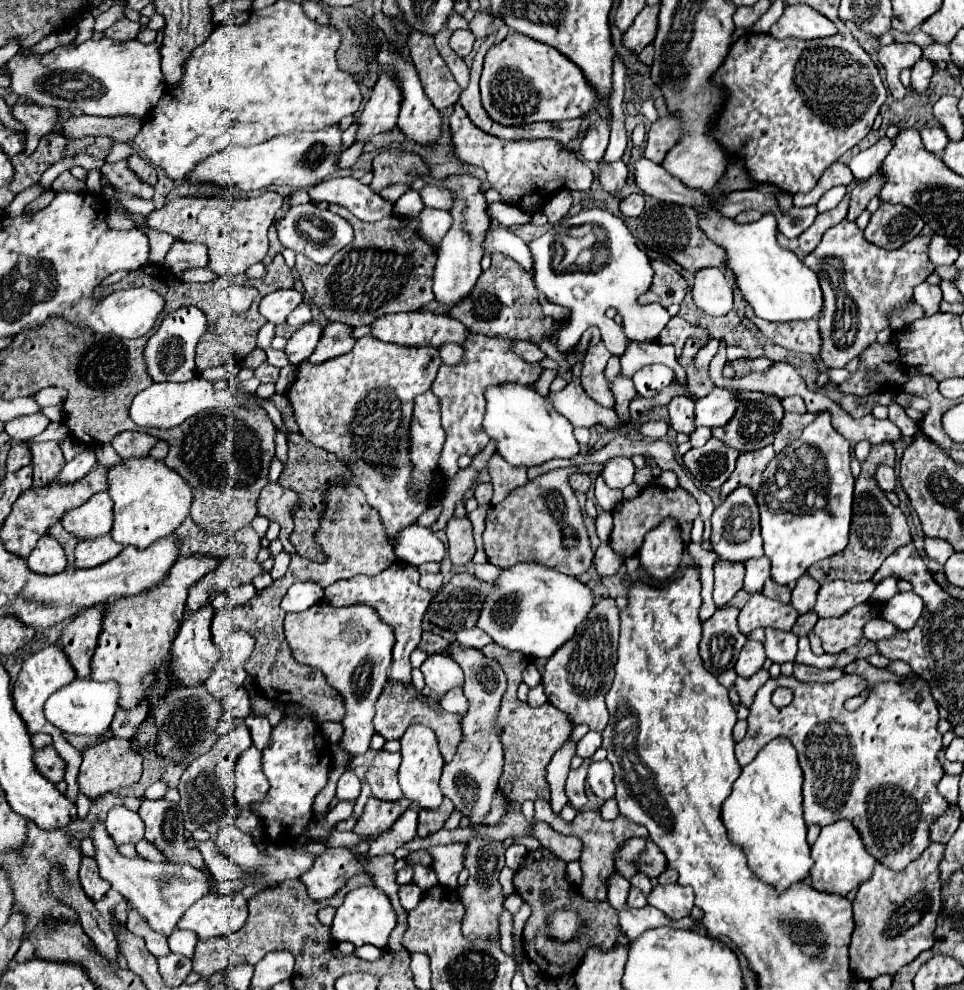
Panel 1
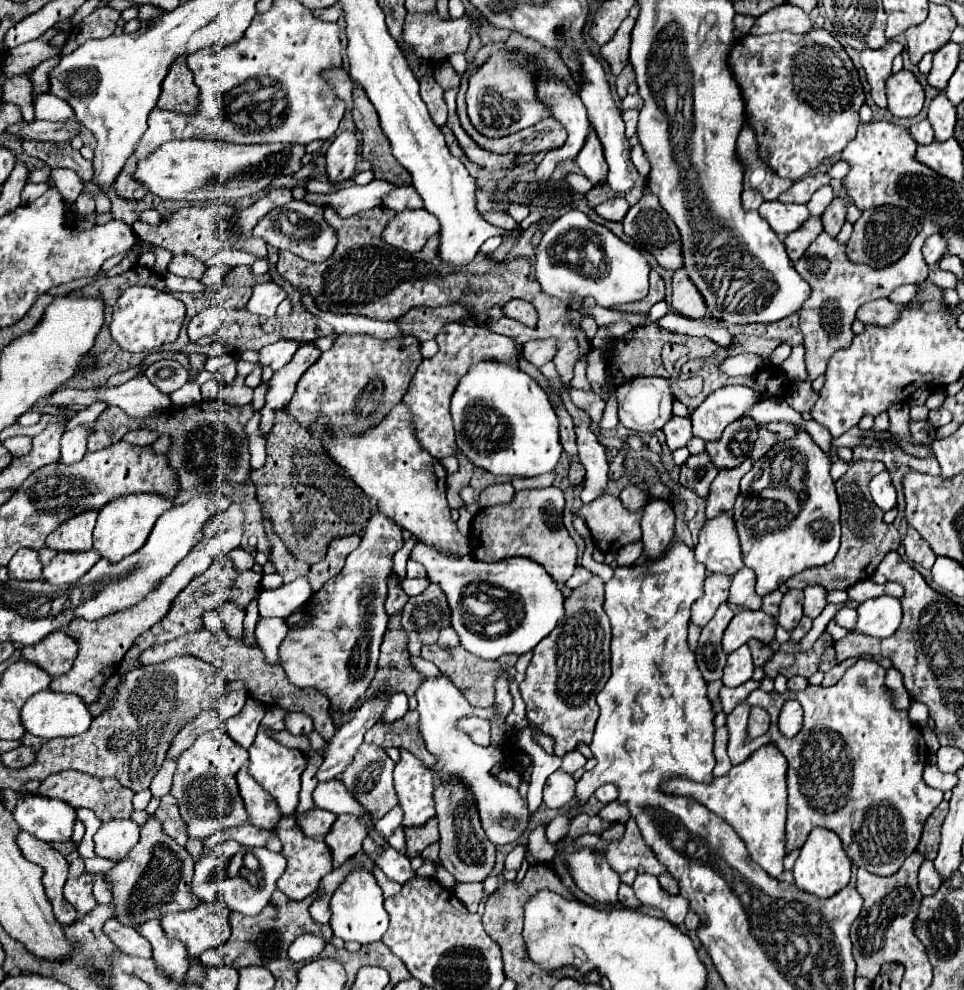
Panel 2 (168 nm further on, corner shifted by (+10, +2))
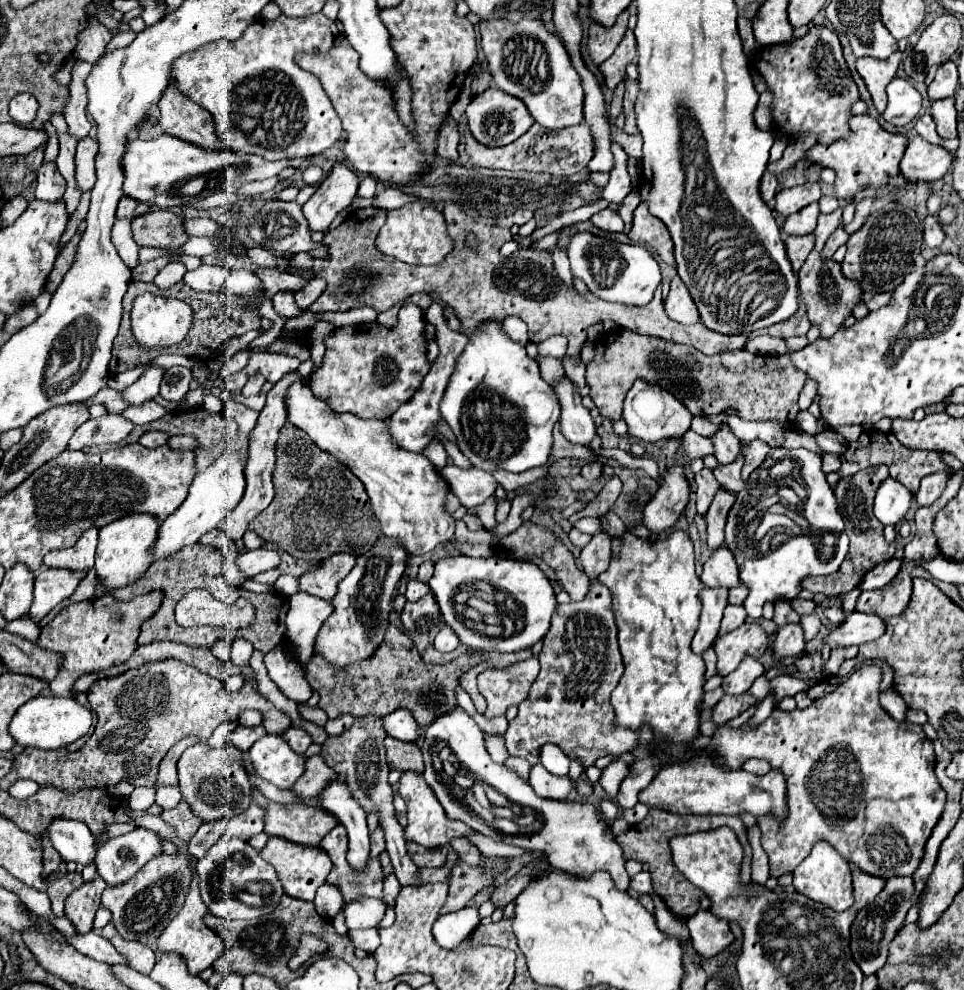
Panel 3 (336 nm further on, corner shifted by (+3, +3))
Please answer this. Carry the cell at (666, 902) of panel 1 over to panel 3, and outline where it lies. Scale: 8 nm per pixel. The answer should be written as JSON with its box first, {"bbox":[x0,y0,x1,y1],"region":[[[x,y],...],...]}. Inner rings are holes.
{"bbox":[631,871,653,893],"region":[[[641,871],[635,877],[631,877],[631,889],[639,893],[651,893],[653,891],[653,877],[649,871]]]}

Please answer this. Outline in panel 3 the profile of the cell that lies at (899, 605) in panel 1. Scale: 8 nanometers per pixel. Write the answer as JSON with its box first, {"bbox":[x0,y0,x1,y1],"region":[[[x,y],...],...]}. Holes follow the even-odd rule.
{"bbox":[825,611,887,647],"region":[[[853,611],[847,615],[845,625],[839,625],[825,641],[831,647],[863,645],[863,643],[879,639],[885,631],[887,631],[887,623],[881,615]]]}

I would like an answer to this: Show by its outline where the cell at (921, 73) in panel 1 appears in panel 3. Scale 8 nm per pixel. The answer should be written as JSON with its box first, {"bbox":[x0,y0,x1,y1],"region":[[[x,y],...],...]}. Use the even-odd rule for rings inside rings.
{"bbox":[883,77,923,127],"region":[[[895,77],[887,85],[887,97],[889,97],[889,103],[887,103],[887,109],[883,111],[883,117],[897,127],[903,127],[909,121],[913,121],[923,101],[915,85],[909,79],[901,79],[901,77]]]}

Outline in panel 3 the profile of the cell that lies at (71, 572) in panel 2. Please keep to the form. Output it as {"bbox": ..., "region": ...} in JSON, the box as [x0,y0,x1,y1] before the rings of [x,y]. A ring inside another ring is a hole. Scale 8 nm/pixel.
{"bbox":[29,569,87,621],"region":[[[43,569],[35,577],[35,599],[31,605],[29,615],[33,621],[41,621],[53,607],[73,595],[77,585],[87,575],[85,571],[73,569]]]}

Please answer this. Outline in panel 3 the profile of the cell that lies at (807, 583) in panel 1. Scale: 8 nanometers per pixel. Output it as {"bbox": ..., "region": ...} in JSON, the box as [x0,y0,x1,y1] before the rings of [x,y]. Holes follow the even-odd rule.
{"bbox":[773,623,805,659],"region":[[[789,623],[785,627],[777,629],[777,639],[773,643],[773,653],[775,659],[799,655],[805,651],[805,641],[803,641],[803,627],[801,623]]]}

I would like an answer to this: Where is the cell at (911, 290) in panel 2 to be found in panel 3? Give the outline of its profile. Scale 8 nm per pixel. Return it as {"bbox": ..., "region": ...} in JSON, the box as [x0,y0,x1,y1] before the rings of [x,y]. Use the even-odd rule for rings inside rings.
{"bbox":[865,291,891,311],"region":[[[891,291],[889,293],[875,293],[871,299],[867,299],[865,301],[865,305],[869,307],[869,311],[875,311],[875,309],[879,309],[879,307],[883,307],[883,305],[887,305],[889,301],[891,301]]]}

